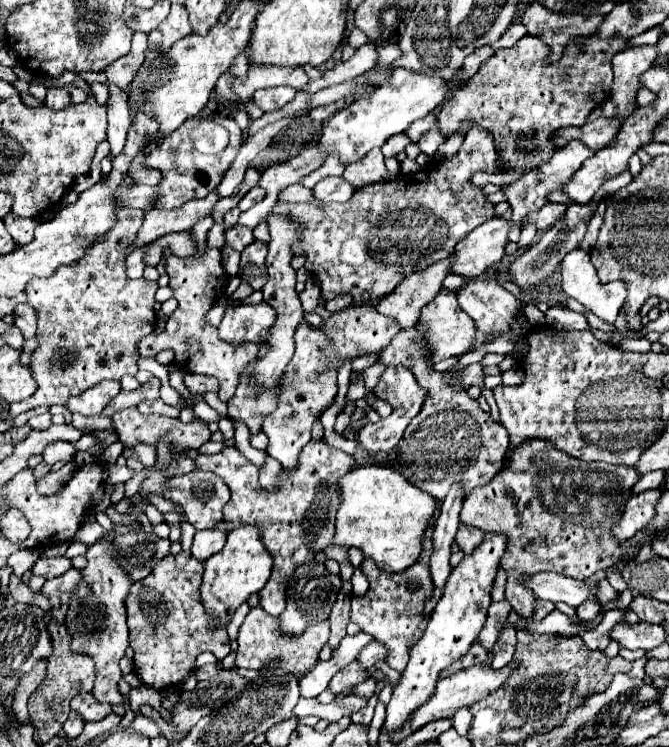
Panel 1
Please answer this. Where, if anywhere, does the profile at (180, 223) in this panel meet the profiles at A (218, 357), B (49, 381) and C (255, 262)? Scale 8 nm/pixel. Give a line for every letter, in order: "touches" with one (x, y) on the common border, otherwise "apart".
A: touches (200, 221)
B: touches (139, 228)
C: apart

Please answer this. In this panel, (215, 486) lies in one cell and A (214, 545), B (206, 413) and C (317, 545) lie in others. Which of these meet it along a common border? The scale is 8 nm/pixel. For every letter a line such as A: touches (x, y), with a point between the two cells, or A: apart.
A: touches (205, 528)
B: apart
C: touches (223, 482)

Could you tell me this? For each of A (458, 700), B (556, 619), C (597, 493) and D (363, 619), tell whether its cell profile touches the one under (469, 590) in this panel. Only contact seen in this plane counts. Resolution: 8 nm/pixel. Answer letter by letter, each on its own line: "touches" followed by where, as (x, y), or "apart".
A: touches (423, 704)
B: apart
C: touches (505, 544)
D: touches (408, 658)

